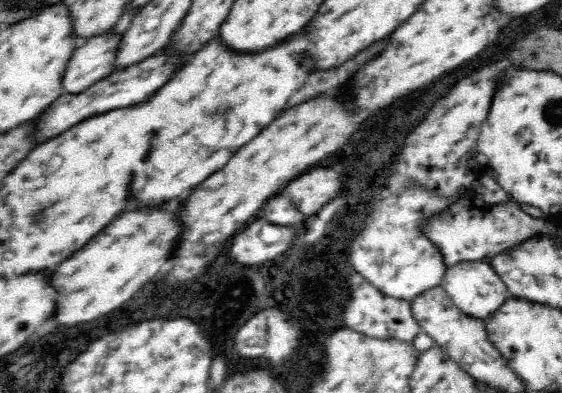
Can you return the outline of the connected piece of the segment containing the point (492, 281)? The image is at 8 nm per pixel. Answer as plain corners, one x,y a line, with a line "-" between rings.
460,261
447,267
441,287
463,314
483,321
498,312
498,308
512,297
492,264
484,261

